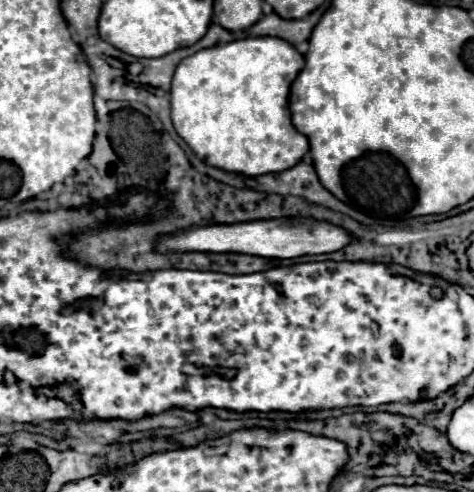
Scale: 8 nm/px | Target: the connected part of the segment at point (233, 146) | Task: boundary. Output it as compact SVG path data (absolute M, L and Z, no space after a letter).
M278 37L236 39L182 59L176 67L170 91L172 123L176 133L204 163L224 171L256 177L294 167L310 149L308 139L294 131L288 111L288 91L302 67L304 57L288 41Z

